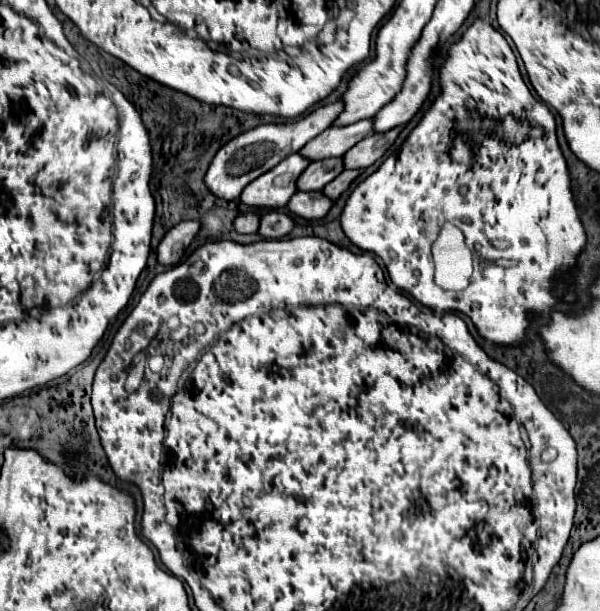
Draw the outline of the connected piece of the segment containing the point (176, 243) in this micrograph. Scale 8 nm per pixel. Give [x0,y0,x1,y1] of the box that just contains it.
[158,221,200,265]

